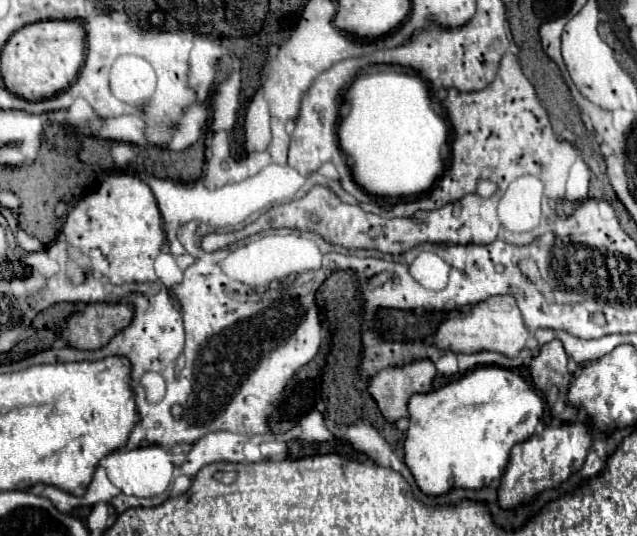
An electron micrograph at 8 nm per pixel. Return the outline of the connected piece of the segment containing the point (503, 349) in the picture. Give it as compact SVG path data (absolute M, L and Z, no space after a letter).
M495 295L477 303L469 313L457 313L447 319L435 333L437 347L451 349L453 353L475 353L475 351L497 351L507 357L515 357L521 349L535 349L537 339L525 327L521 311L513 295Z

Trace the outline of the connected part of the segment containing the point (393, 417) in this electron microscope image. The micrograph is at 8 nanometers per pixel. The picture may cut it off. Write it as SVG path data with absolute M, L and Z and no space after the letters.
M431 359L387 367L371 379L369 393L377 401L383 417L393 423L401 417L407 417L407 403L413 393L431 391L435 373L437 371Z

